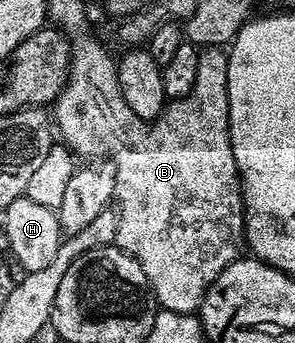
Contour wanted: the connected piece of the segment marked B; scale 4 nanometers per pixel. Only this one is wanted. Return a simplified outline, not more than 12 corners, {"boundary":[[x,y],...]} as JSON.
{"boundary":[[93,35],[52,121],[114,166],[117,248],[193,314],[244,249],[227,54],[145,121]]}

